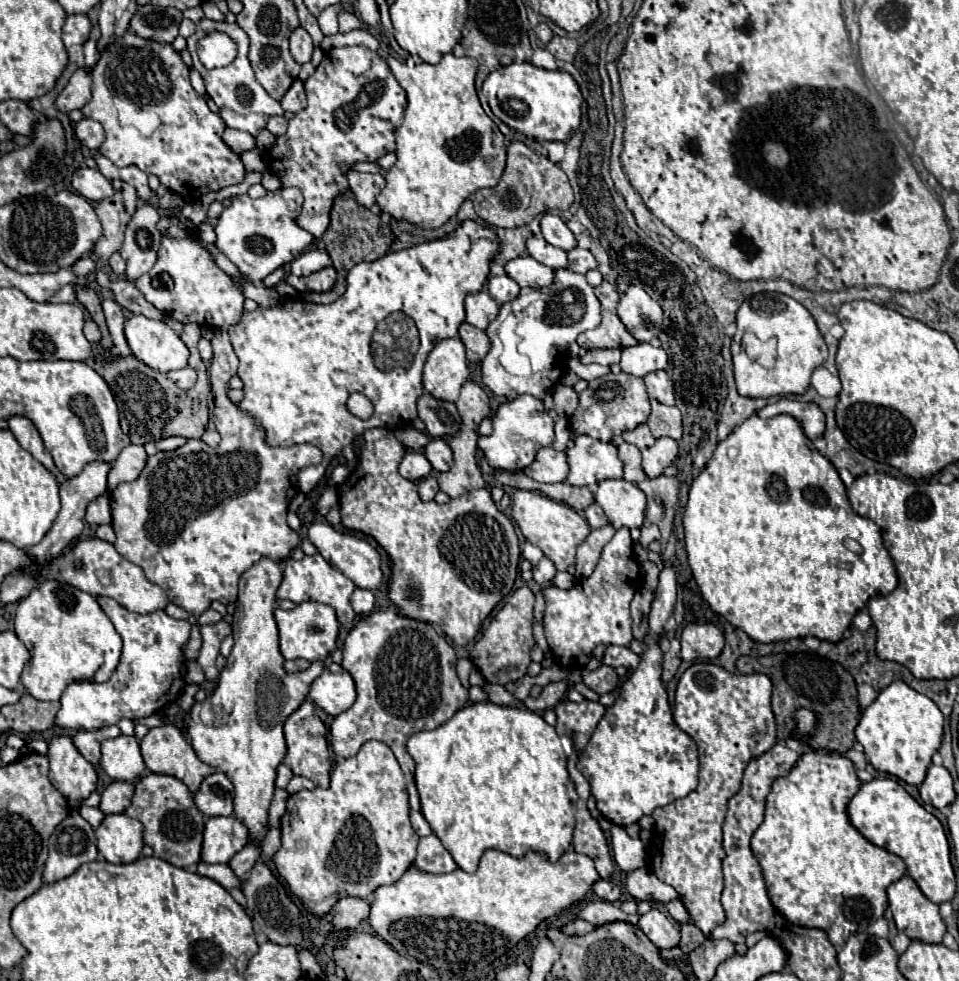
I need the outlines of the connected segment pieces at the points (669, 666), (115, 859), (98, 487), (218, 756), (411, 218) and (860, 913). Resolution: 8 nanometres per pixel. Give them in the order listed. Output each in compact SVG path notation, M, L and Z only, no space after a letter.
M672 637L668 641L668 647L664 651L664 657L662 657L662 683L666 685L678 671L682 659L680 659L680 641L676 637Z
M124 813L106 815L96 829L98 853L110 863L132 863L142 851L142 823Z
M92 461L92 463L88 463L76 477L70 477L70 479L66 479L64 483L60 483L62 511L60 511L58 519L54 521L54 525L50 527L50 531L46 533L46 537L44 537L38 545L26 549L32 557L38 559L38 563L46 563L46 561L54 559L54 557L60 555L72 541L76 541L76 537L78 537L78 535L82 533L82 529L84 529L84 511L86 511L88 503L90 503L92 499L100 497L100 495L106 491L106 477L108 477L110 469L112 469L112 463L110 463L110 461Z
M264 557L256 565L252 565L242 577L240 577L240 591L238 591L238 601L236 601L236 611L232 619L232 637L234 637L234 647L230 657L226 659L226 667L220 671L218 685L214 693L208 697L212 711L214 711L214 723L204 725L200 721L200 709L202 703L194 703L190 711L186 713L186 735L190 737L192 749L196 749L196 755L224 771L228 779L234 783L234 815L248 827L252 839L260 839L266 835L266 819L268 819L268 805L272 801L274 793L274 779L276 779L276 769L286 757L286 741L284 741L284 721L306 701L308 689L312 681L322 673L324 663L314 661L308 671L298 671L290 673L284 669L284 657L280 653L278 645L278 627L274 621L274 605L276 605L276 589L282 581L282 569L278 563L272 559Z
M354 29L348 33L336 33L332 37L324 37L322 49L328 51L332 47L342 45L366 45L376 51L390 65L394 77L404 87L408 95L408 105L404 109L402 125L396 131L396 157L398 161L394 167L386 173L386 187L376 197L376 205L392 215L396 221L408 221L412 225L418 225L422 229L436 229L444 225L450 217L456 215L458 207L468 199L476 189L482 187L494 187L506 165L506 145L504 135L494 125L494 121L484 113L476 89L474 89L474 77L478 69L478 61L474 57L454 57L452 53L444 55L438 65L428 65L417 56L409 56L408 62L400 63L384 52L379 42L362 29Z
M804 751L796 767L786 777L778 777L772 783L772 791L766 799L764 821L752 835L752 851L766 877L768 895L774 907L794 925L824 929L836 949L840 949L852 933L866 931L884 915L888 907L886 887L906 873L906 865L900 857L872 845L848 821L846 805L858 787L860 781L848 759Z

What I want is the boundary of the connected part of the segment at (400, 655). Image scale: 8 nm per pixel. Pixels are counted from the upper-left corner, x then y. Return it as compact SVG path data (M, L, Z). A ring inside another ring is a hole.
M390 607L386 611L374 611L352 627L344 643L342 667L352 675L358 699L330 725L334 753L338 757L352 757L366 741L386 743L406 775L410 808L419 811L414 761L406 751L406 743L412 733L440 727L468 701L468 691L456 675L456 653L452 645L432 625L400 617Z

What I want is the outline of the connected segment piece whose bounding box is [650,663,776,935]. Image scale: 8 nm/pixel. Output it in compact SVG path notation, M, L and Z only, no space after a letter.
M694 663L684 671L684 675L678 681L674 721L698 745L700 775L698 775L698 787L690 791L684 799L658 807L652 813L656 825L650 843L650 869L660 881L672 885L678 891L684 907L688 909L694 923L702 929L704 935L708 935L714 925L726 919L724 909L720 905L720 895L724 887L722 859L726 857L722 847L722 823L726 815L726 801L740 789L742 773L748 761L762 755L776 743L776 723L770 709L770 691L772 691L772 683L766 675L760 673L736 675L712 663Z

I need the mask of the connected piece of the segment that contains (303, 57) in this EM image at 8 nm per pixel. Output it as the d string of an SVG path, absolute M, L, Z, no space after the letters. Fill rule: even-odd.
M296 27L290 35L290 53L298 63L306 63L312 57L312 37L304 27Z

